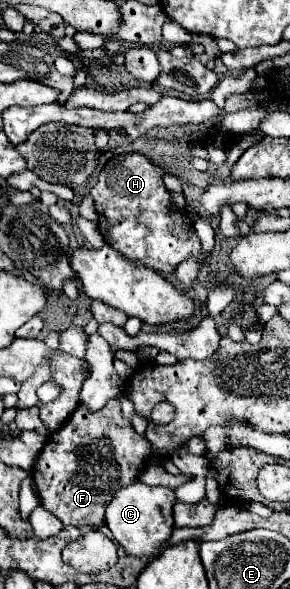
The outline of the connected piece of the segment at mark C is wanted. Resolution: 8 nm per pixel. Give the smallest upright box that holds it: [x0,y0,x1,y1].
[106,480,176,560]

